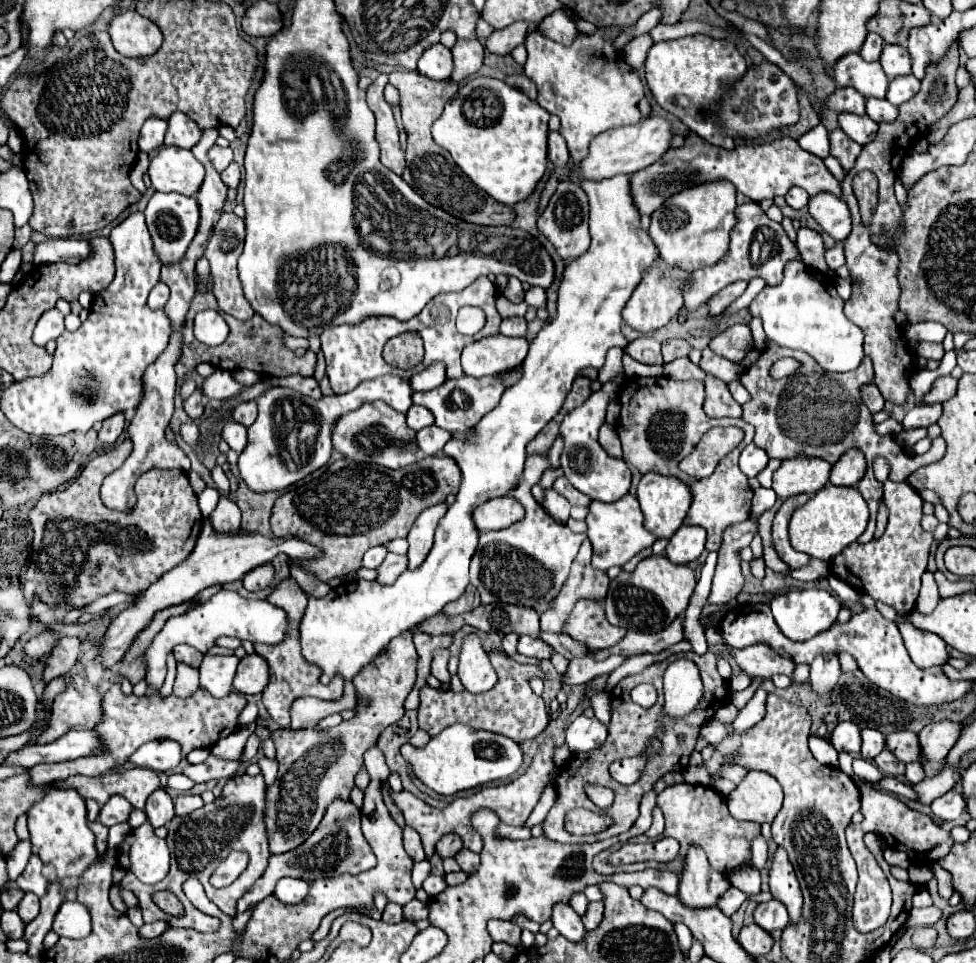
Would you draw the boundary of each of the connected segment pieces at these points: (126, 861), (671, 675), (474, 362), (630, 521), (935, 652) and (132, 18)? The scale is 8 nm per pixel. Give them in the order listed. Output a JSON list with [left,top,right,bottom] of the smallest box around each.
[[118,821,170,885],[662,659,702,719],[462,333,528,377],[586,493,656,571],[898,619,950,667],[108,9,162,57]]

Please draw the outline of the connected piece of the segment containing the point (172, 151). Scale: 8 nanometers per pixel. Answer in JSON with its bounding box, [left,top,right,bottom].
[148,147,204,197]

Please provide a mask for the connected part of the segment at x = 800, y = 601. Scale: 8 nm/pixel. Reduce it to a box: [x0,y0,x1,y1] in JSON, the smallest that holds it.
[770,589,842,641]

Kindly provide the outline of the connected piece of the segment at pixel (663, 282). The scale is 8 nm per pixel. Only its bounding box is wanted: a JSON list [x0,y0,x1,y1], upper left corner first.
[622,261,688,333]

